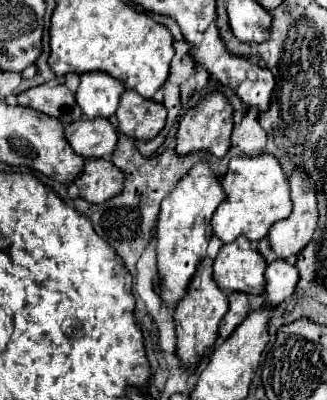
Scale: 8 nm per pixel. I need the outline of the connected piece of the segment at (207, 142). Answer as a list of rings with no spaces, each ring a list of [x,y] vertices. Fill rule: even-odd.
[[[220,93],[206,95],[194,109],[190,109],[182,119],[176,133],[176,153],[180,157],[186,157],[194,151],[210,153],[218,159],[222,159],[230,149],[230,133],[232,133],[232,107]]]

